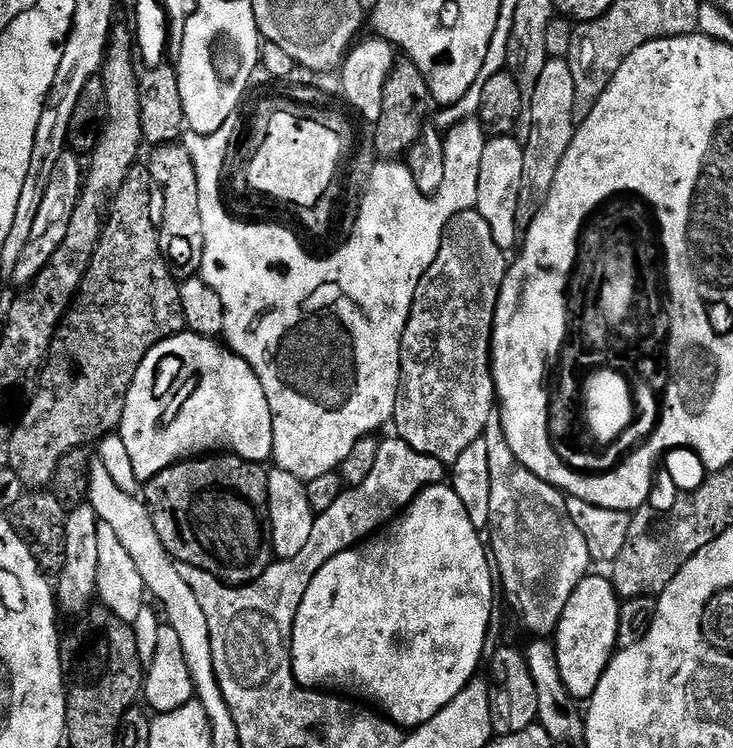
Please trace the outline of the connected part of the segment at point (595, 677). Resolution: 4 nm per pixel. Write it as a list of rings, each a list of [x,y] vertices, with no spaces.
[[[589,574],[582,578],[582,582],[578,582],[562,610],[556,626],[558,637],[560,636],[556,665],[573,701],[584,702],[592,697],[602,674],[608,669],[608,664],[617,651],[621,603],[621,597],[616,595],[616,587],[607,575]]]

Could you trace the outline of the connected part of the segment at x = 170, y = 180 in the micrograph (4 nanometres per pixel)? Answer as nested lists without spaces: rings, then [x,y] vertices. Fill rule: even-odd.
[[[180,143],[161,144],[151,149],[152,157],[146,161],[153,185],[158,186],[158,204],[164,207],[164,217],[159,217],[160,252],[177,281],[191,280],[202,266],[204,235],[202,214],[198,210],[198,179],[190,154]]]

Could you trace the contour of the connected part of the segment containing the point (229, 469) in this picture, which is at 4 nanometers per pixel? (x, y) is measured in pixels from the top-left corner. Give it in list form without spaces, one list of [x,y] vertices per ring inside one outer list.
[[[204,454],[199,458],[182,460],[178,464],[172,464],[166,470],[147,481],[142,488],[142,499],[148,505],[148,513],[152,516],[154,530],[158,530],[158,538],[162,538],[162,546],[166,546],[168,555],[180,564],[189,564],[198,570],[206,570],[214,574],[219,580],[225,582],[251,582],[268,569],[273,563],[274,553],[270,547],[270,536],[266,531],[266,517],[268,515],[268,472],[264,464],[255,464],[244,460],[241,456],[231,454]]]

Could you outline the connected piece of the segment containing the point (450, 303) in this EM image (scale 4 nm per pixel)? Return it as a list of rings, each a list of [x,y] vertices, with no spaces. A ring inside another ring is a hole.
[[[475,210],[460,212],[445,226],[441,248],[414,294],[400,347],[400,401],[391,423],[396,424],[399,439],[445,466],[451,466],[466,446],[483,437],[498,404],[492,377],[492,327],[509,267],[509,257],[494,242],[486,218]]]

